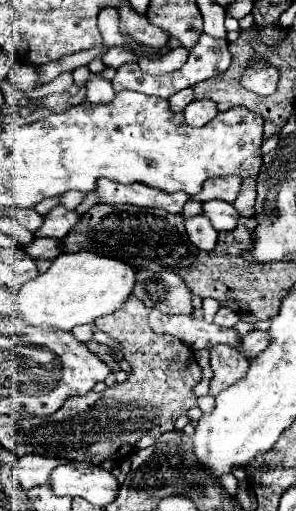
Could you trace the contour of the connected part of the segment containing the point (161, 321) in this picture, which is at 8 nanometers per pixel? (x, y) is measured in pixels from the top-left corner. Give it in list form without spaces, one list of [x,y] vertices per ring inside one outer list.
[[[153,310],[149,316],[149,326],[155,334],[171,334],[185,342],[191,350],[213,348],[217,344],[227,344],[235,350],[241,350],[241,338],[237,336],[235,328],[221,328],[217,324],[205,324],[203,320],[189,316],[175,316],[163,314]]]

